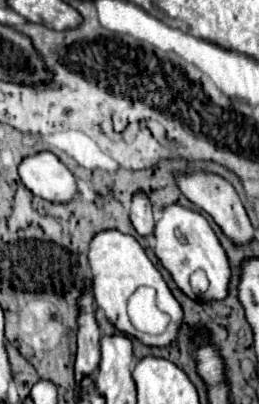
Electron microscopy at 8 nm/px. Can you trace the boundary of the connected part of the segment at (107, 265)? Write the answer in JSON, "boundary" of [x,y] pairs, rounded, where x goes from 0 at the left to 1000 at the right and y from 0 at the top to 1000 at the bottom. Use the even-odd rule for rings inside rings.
{"boundary":[[[402,567],[378,572],[355,597],[347,597],[347,616],[340,616],[340,641],[347,641],[347,661],[355,661],[355,686],[363,686],[363,735],[371,735],[371,755],[386,765],[402,765],[409,785],[440,800],[440,809],[486,829],[517,829],[533,834],[556,854],[579,859],[641,859],[672,844],[687,809],[703,800],[703,765],[695,750],[672,740],[672,730],[656,725],[633,686],[618,681],[618,671],[587,656],[587,646],[571,641],[571,631],[556,626],[556,616],[541,611],[541,601],[510,587],[510,582],[479,582],[456,567]],[[548,705],[595,710],[610,725],[610,760],[618,770],[649,775],[664,785],[656,809],[641,809],[633,824],[618,829],[571,829],[571,824],[541,824],[510,809],[494,780],[486,780],[486,745],[494,735]]]}

